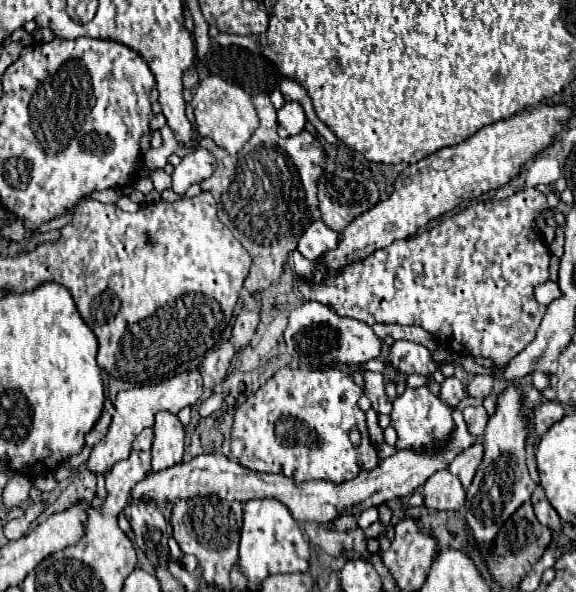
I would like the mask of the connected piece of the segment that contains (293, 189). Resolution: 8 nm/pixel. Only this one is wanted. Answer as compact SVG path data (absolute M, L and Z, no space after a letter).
M259 93L258 96L254 96L254 106L256 106L256 112L260 118L260 126L256 128L256 132L252 134L248 144L238 152L238 160L226 160L226 152L212 148L218 166L210 178L200 182L200 188L208 190L214 196L214 200L218 204L220 222L240 240L240 244L248 250L248 254L252 258L252 268L244 282L244 288L248 292L262 292L264 288L268 288L272 282L276 282L284 274L284 268L288 262L288 252L298 246L298 240L304 234L304 230L314 220L320 220L316 184L318 184L318 178L322 176L322 168L324 168L324 148L318 142L318 138L314 138L308 130L302 130L300 134L288 136L288 138L278 136L276 110L274 110L268 94Z

